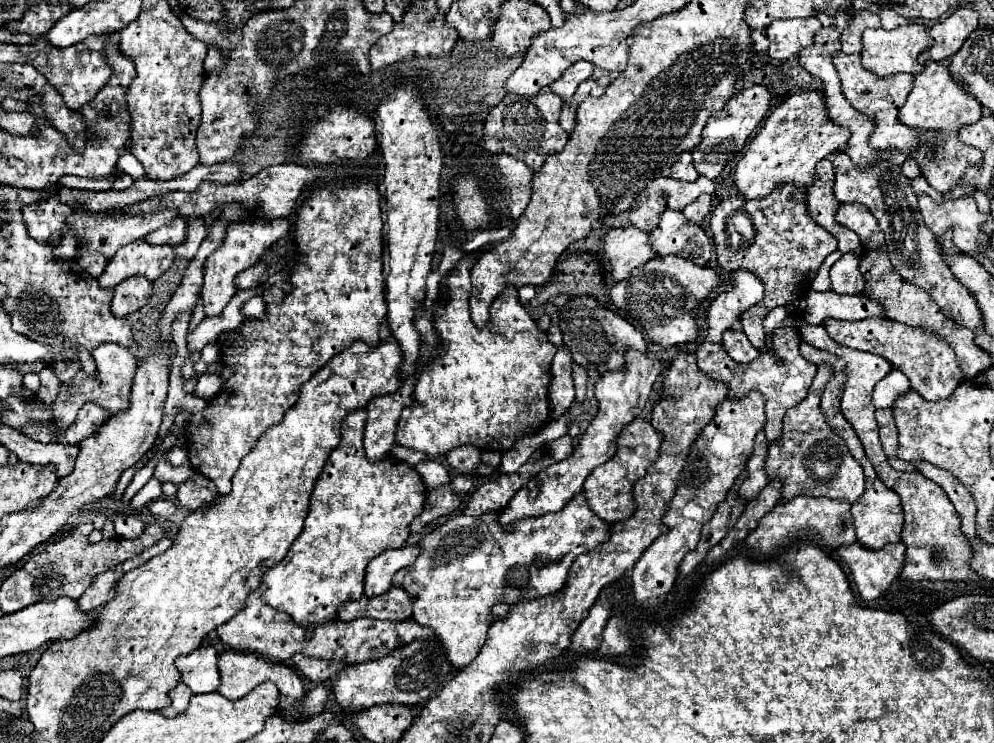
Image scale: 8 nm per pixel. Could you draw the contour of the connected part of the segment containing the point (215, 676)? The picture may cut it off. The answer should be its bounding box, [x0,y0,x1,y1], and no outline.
[175,646,219,692]

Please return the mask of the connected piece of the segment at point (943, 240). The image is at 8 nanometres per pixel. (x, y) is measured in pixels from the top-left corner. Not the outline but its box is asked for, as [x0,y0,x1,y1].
[935,230,961,254]

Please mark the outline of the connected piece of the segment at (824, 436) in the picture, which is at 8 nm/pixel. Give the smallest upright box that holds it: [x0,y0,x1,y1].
[765,364,865,504]

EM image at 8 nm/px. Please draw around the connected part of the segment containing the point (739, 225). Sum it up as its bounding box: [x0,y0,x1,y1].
[709,186,837,350]

